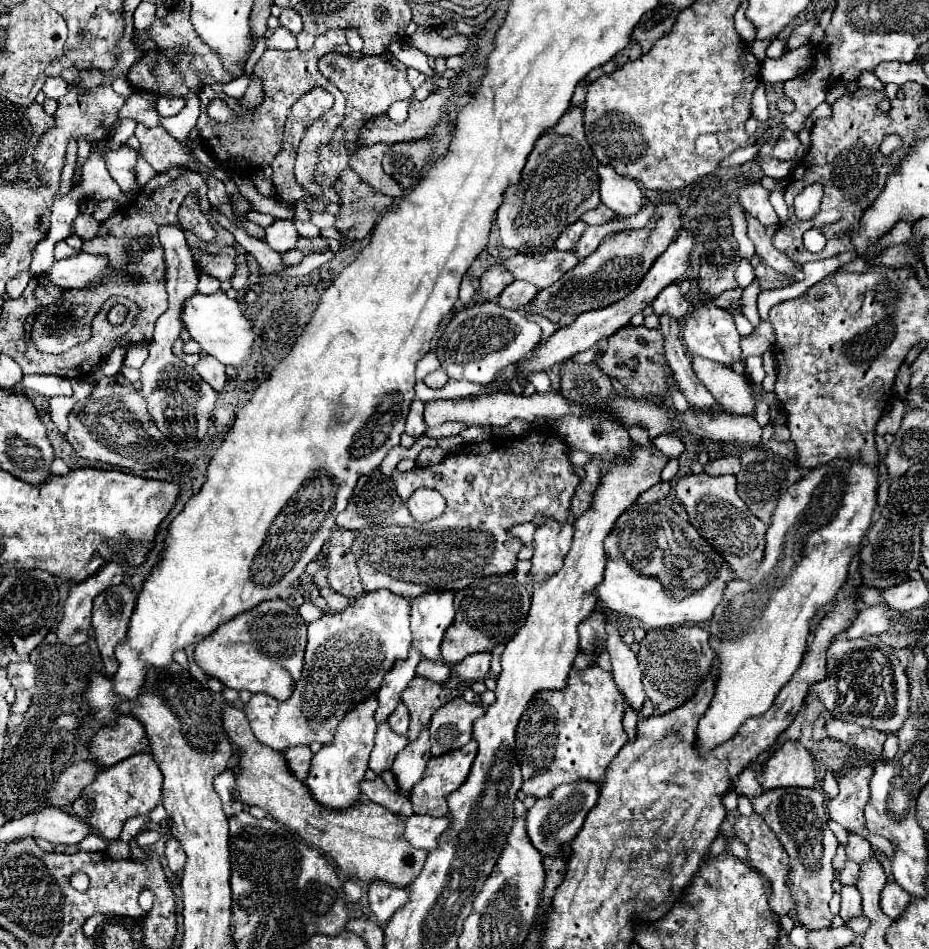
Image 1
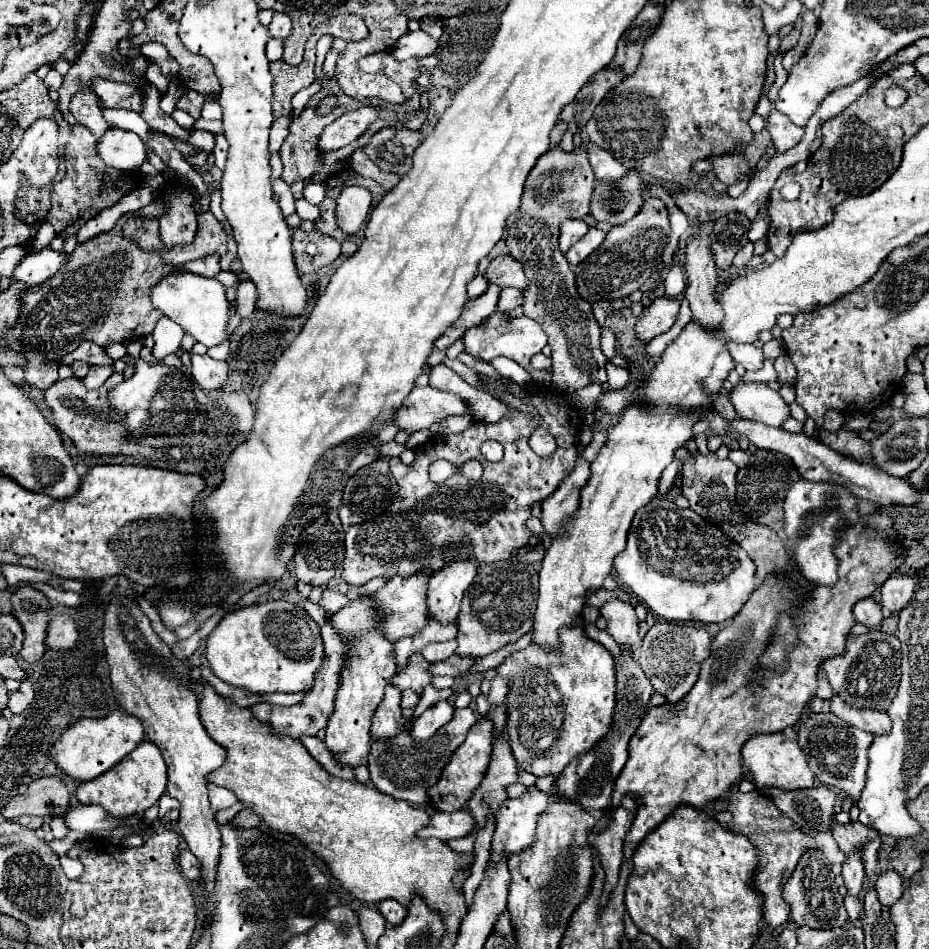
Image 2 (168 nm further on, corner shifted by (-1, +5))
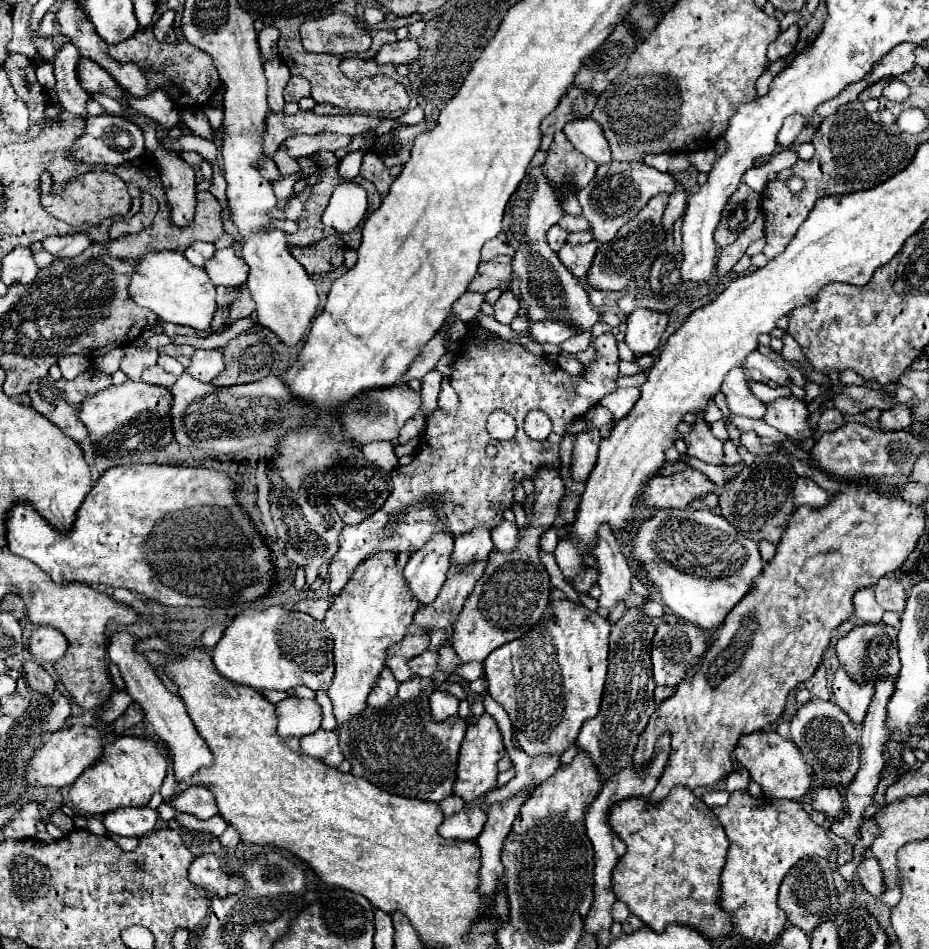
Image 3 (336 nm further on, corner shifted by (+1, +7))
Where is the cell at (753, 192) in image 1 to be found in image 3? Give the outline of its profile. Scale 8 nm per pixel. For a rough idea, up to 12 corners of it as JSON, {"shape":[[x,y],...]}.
{"shape":[[713,148],[691,152],[691,162],[699,172],[711,172],[717,152]]}

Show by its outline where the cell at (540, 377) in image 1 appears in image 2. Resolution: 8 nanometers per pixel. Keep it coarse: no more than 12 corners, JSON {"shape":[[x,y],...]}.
{"shape":[[523,316],[513,324],[473,326],[465,352],[527,366],[547,344],[541,324]]}

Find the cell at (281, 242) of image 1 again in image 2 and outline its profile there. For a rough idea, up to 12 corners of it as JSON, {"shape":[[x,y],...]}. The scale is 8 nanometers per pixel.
{"shape":[[281,178],[273,182],[283,216],[295,212],[295,198]]}

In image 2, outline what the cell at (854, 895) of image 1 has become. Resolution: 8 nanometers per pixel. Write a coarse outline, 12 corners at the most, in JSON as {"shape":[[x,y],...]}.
{"shape":[[853,852],[843,862],[849,894],[859,894],[865,880],[861,854]]}

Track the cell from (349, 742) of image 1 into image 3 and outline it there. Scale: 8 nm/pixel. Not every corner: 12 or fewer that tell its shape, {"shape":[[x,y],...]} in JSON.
{"shape":[[395,556],[361,564],[323,624],[337,728],[363,714],[419,604]]}

